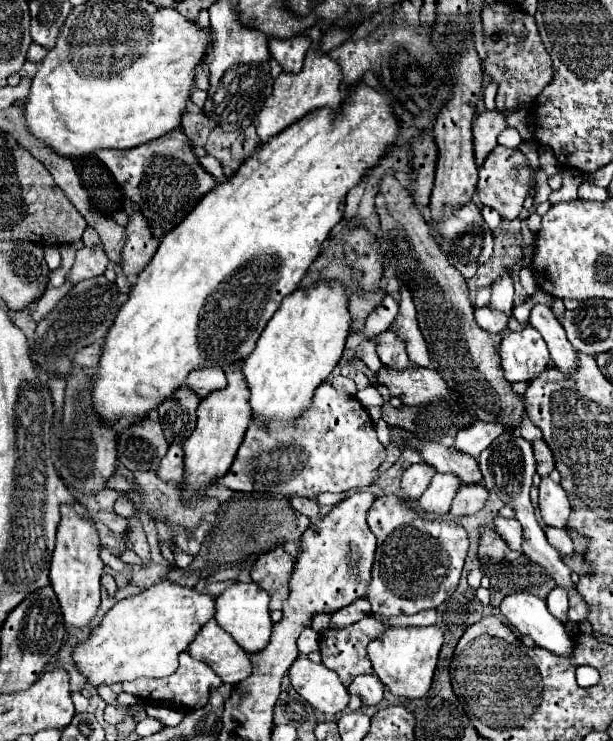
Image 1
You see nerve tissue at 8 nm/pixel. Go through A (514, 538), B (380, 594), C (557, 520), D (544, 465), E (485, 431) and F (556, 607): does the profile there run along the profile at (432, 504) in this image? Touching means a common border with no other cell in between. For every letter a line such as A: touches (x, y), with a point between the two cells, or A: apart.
A: apart
B: touches (438, 518)
C: apart
D: apart
E: apart
F: apart

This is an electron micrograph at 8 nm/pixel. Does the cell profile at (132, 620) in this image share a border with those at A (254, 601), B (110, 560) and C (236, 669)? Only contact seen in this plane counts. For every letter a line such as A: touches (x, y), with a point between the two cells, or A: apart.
A: touches (214, 608)
B: apart
C: touches (198, 632)

